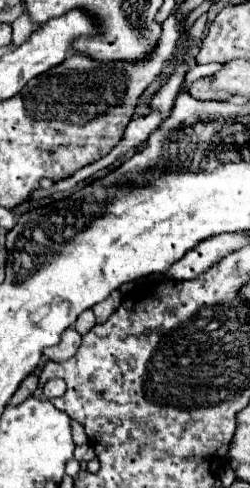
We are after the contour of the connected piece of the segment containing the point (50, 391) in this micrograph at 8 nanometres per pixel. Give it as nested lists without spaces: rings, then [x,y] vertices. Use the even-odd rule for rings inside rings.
[[[48,380],[44,384],[44,396],[46,398],[54,398],[54,396],[62,396],[66,392],[66,384],[62,380]]]

